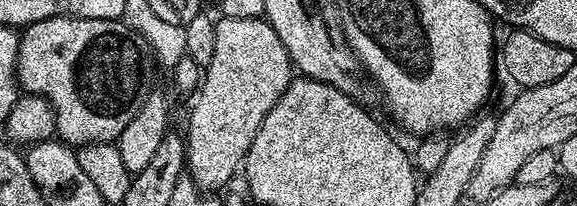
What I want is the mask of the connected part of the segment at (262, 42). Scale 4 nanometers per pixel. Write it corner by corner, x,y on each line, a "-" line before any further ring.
221,16
220,19
218,19
215,23
215,54
211,54
211,62
207,65
204,65
203,68
203,75
201,77
201,82
199,85
199,91
196,93
195,99
197,101
194,102
193,104
193,109
190,110
189,112
189,134
184,135
184,142
186,144
185,148
185,158
187,161
187,175
190,176
191,179
193,179
198,188
202,190
221,190
217,188
221,188
224,186
225,183
228,182
229,179
232,178
233,175
236,174
238,175
239,169
244,165
245,162
245,156
249,153
251,150
251,142
255,138
255,134
259,134
259,130
263,126
263,118
267,118
267,114
273,107
275,106
275,102
279,102
279,98
283,94
283,90
287,90
287,86
289,85
290,80
294,79
295,76
295,69
290,61
289,55
287,54
287,50
283,46
283,42
279,42
279,34
275,34
275,30
272,28
272,26
269,25
268,20
264,18
227,18
226,16

